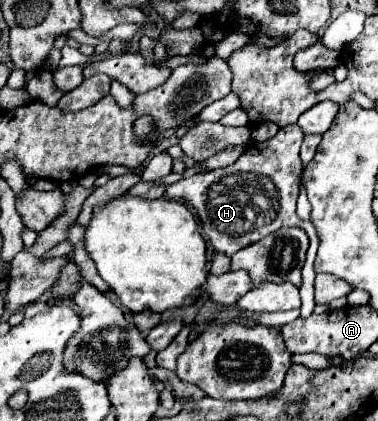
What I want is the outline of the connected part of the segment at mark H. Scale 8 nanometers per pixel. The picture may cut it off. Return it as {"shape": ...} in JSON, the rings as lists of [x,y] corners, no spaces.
{"shape":[[[298,125],[280,127],[280,131],[264,141],[250,143],[246,153],[232,165],[224,169],[214,169],[208,173],[198,173],[192,177],[184,177],[178,183],[172,183],[166,189],[168,199],[182,199],[190,203],[200,221],[202,229],[212,243],[212,247],[224,255],[234,255],[238,249],[256,243],[270,235],[274,229],[282,227],[302,227],[310,237],[310,261],[304,263],[302,269],[302,309],[300,317],[306,319],[314,311],[314,257],[318,249],[318,235],[312,221],[302,221],[296,215],[296,199],[300,195],[302,183],[302,161],[300,161],[300,145],[304,133]]]}

